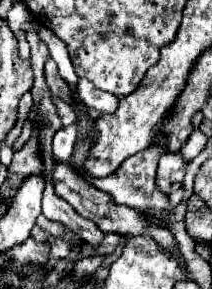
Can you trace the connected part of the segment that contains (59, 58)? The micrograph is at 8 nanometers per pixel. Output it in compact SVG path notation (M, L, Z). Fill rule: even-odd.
M37 23L37 33L39 33L39 39L49 47L51 59L57 63L61 77L73 87L73 93L75 93L77 75L75 75L73 65L71 65L71 59L69 59L69 55L67 55L65 43L61 43L61 39L57 39L57 35L53 35L53 31L49 31L47 27L41 27L41 23Z

